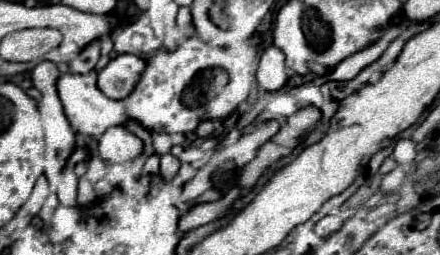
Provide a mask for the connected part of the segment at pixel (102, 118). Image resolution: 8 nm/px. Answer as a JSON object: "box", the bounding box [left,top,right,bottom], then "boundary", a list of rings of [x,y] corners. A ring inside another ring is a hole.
{"box":[57,38,257,136],"boundary":[[[189,38],[175,52],[161,50],[149,58],[135,92],[123,100],[111,100],[97,88],[97,72],[65,74],[57,82],[65,116],[83,136],[101,136],[111,126],[137,120],[152,134],[195,132],[203,120],[223,120],[247,100],[257,70],[257,50],[247,46],[239,54],[211,48],[199,38]]]}

